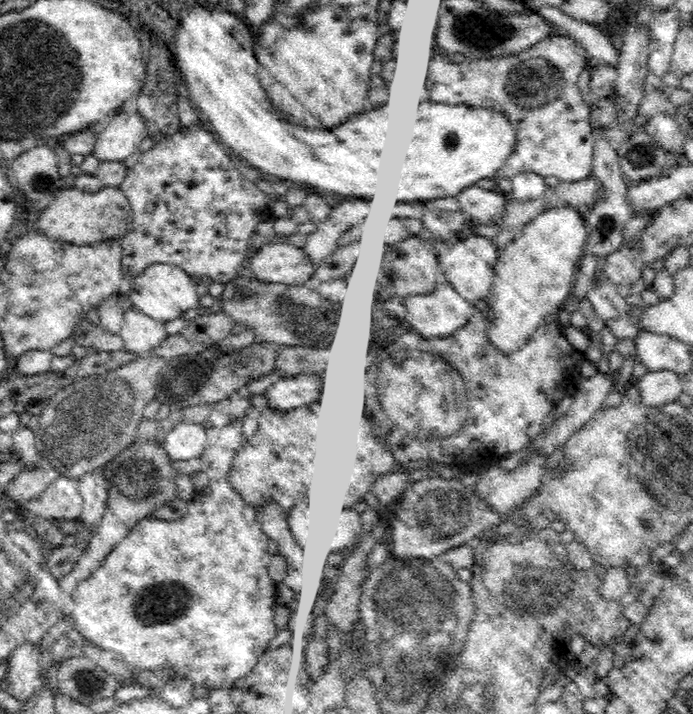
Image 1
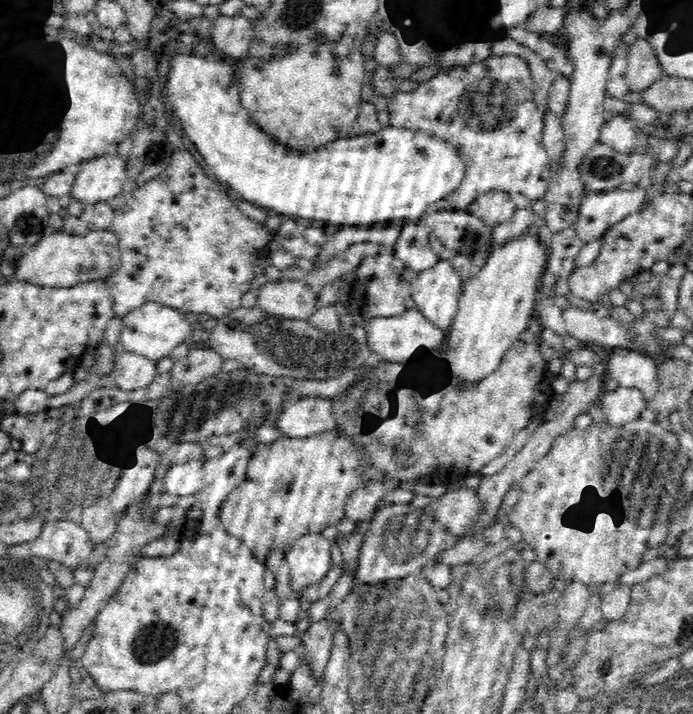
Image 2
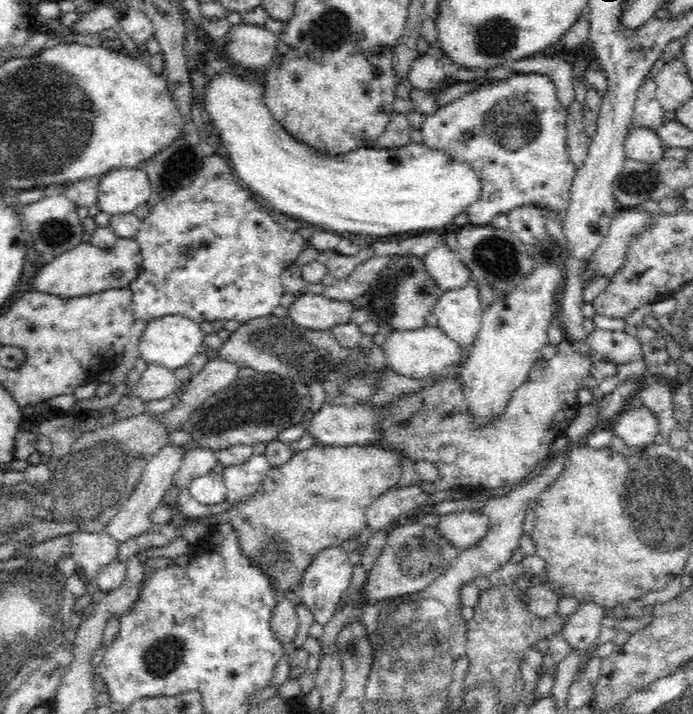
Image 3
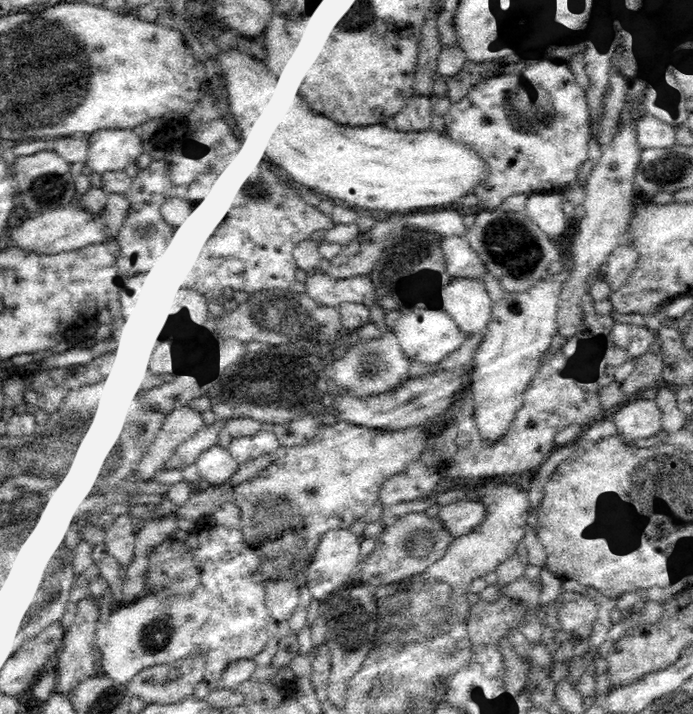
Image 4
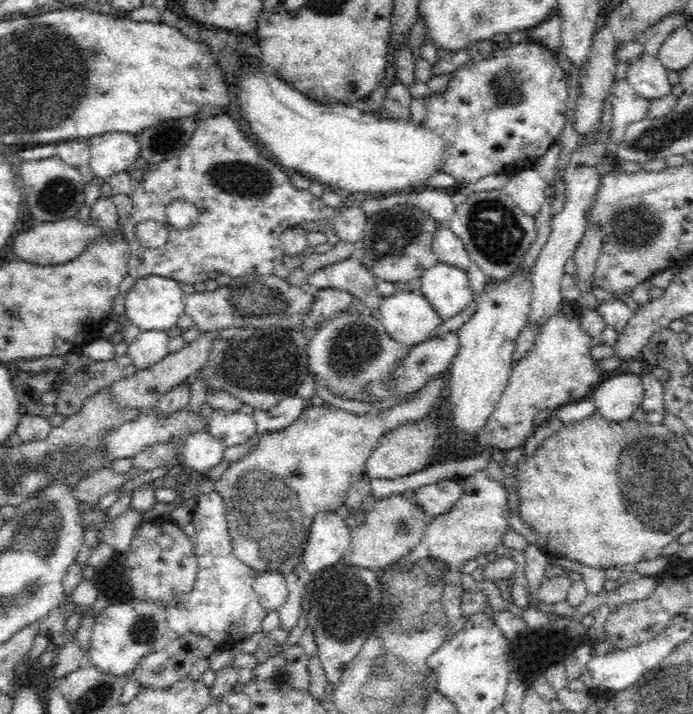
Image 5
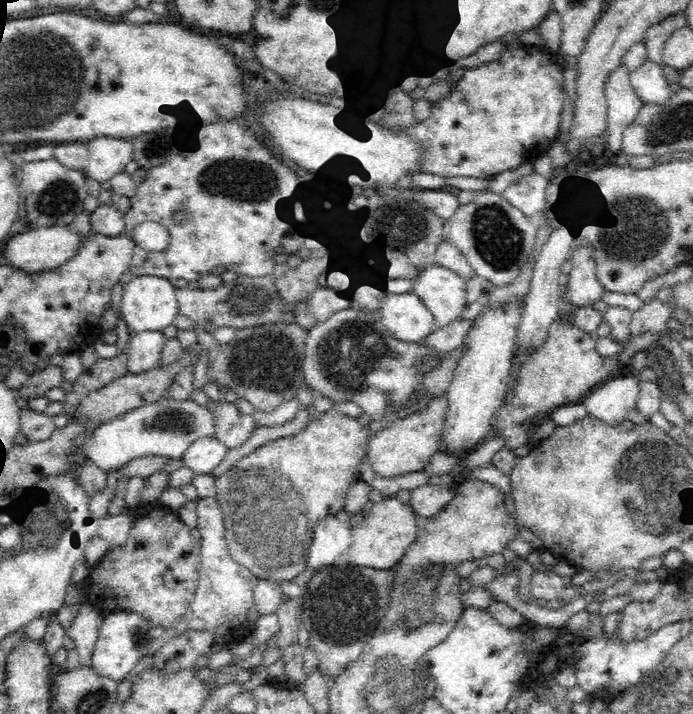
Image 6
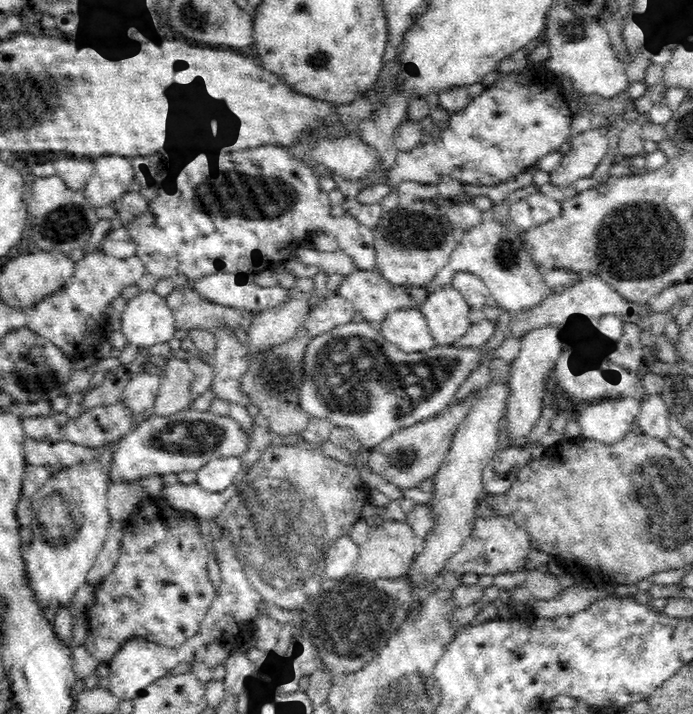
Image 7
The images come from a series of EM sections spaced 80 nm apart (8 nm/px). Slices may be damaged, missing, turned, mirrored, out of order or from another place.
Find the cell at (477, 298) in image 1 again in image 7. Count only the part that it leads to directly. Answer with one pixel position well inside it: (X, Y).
(448, 315)

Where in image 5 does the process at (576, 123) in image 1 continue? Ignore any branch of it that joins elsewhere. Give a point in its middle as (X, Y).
(502, 114)

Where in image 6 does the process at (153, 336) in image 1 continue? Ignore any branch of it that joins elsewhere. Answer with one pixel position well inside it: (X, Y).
(145, 350)

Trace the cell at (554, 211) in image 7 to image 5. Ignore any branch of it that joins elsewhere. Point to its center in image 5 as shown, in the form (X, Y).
(528, 189)

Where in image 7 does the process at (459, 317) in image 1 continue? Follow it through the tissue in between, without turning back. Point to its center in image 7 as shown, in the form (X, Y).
(408, 329)

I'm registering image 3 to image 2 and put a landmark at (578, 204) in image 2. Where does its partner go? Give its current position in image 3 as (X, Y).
(605, 221)

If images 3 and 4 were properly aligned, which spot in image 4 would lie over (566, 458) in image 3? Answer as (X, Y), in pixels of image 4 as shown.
(574, 446)

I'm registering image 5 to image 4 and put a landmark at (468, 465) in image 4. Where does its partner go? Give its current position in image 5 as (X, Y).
(450, 441)

